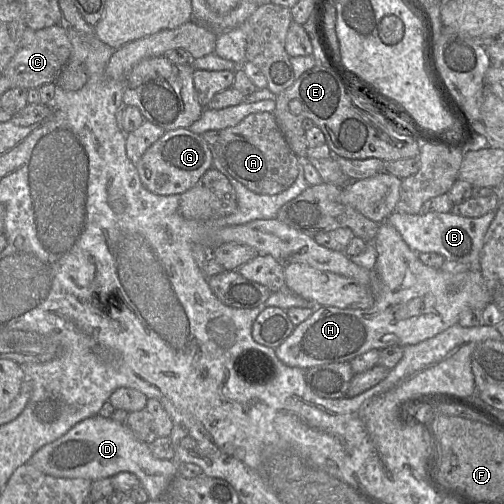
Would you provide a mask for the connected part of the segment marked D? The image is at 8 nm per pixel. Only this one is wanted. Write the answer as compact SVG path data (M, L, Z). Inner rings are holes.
M99 414L78 422L62 437L40 448L27 463L54 477L91 481L112 478L120 472L131 472L139 478L151 500L163 499L178 475L176 460L154 457L149 443L138 440L126 423Z

